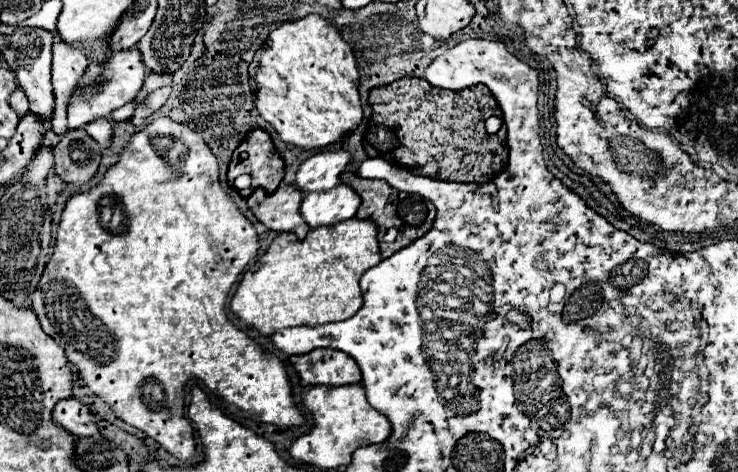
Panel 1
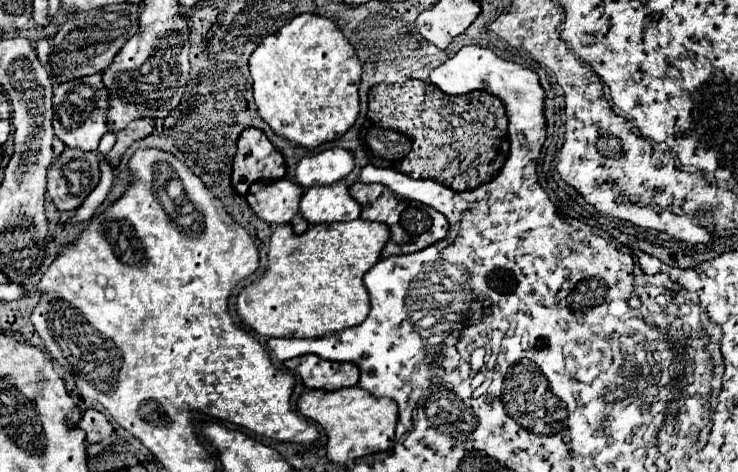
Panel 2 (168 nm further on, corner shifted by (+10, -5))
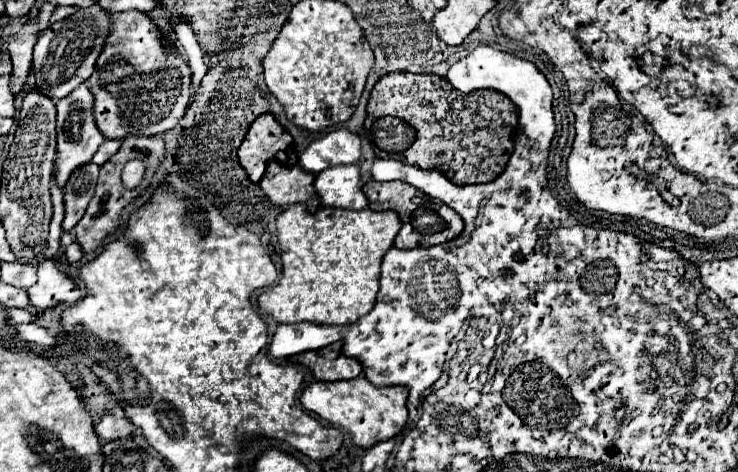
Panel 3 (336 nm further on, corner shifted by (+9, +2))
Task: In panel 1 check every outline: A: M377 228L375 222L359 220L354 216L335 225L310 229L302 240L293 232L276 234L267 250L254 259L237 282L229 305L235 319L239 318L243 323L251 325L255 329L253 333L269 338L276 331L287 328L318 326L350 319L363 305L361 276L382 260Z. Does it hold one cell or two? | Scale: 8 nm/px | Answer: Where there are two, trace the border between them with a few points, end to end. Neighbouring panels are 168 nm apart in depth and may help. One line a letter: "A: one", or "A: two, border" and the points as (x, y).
A: one

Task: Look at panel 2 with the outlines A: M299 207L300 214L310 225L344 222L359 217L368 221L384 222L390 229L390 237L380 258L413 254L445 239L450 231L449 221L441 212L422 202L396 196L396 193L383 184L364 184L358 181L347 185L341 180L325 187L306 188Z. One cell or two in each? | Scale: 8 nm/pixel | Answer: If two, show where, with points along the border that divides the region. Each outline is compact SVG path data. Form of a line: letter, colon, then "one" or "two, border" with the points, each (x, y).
A: two, border (350, 185), (348, 190), (360, 206), (360, 216)

